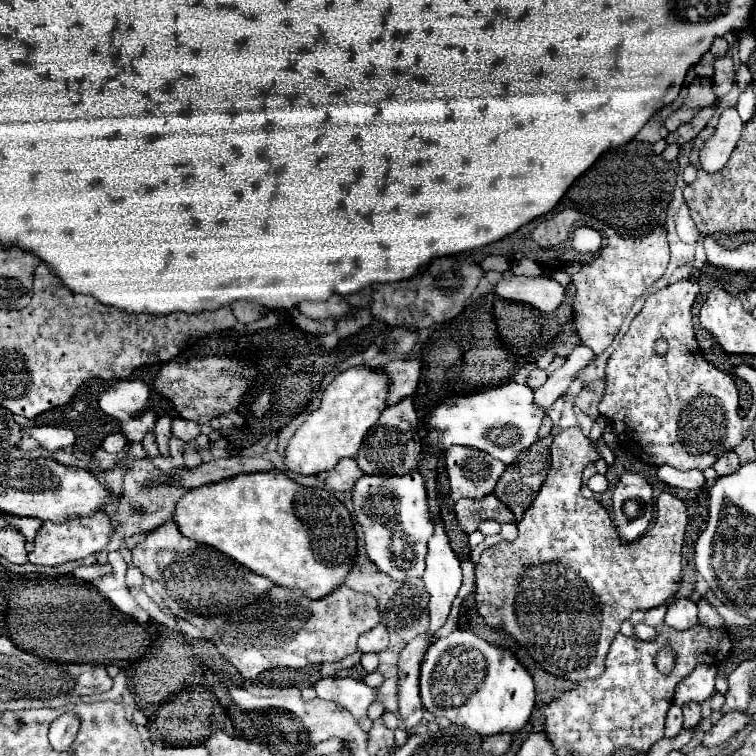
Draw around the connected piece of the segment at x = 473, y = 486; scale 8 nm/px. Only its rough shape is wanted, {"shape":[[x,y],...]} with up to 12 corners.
{"shape":[[465,446],[445,452],[451,498],[485,498],[505,470]]}

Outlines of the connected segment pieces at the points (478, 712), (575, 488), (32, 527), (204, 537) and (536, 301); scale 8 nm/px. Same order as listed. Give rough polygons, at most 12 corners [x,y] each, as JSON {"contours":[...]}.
{"contours":[[[473,632],[421,660],[423,708],[483,738],[521,730],[533,678]],[[557,432],[475,604],[547,672],[601,676],[631,612],[677,592],[705,498],[655,500],[627,542],[581,496],[599,454]],[[3,516],[21,534],[33,542],[39,520]],[[281,470],[193,488],[173,520],[313,600],[357,554],[347,508]],[[549,276],[499,280],[497,296],[553,312],[565,288]]]}

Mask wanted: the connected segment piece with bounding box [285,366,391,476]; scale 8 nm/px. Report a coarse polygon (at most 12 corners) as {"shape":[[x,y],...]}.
{"shape":[[341,372],[287,444],[301,476],[355,458],[389,376]]}

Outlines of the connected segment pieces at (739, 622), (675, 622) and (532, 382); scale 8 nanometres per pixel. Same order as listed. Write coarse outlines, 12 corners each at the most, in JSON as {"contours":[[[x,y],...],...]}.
{"contours":[[[711,590],[705,598],[717,606],[727,626],[751,626],[751,618],[737,614],[721,600]],[[675,598],[667,606],[665,624],[687,630],[697,624],[697,604]],[[541,368],[533,370],[527,378],[527,386],[543,386],[547,380],[547,372]]]}

